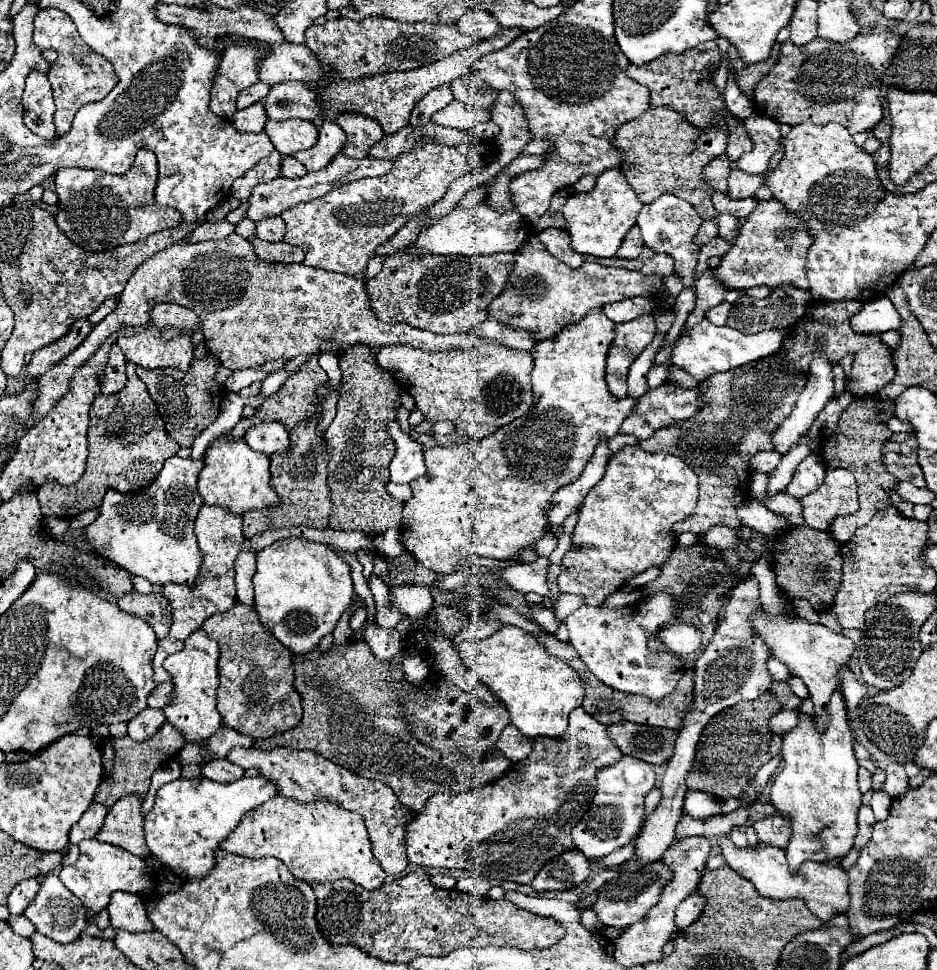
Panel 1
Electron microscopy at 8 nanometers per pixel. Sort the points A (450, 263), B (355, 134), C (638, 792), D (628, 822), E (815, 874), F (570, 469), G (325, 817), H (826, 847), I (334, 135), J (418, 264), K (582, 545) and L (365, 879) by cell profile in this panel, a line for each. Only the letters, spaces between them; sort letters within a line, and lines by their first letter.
A J
B
C D
E
F
G L
H
I
K

